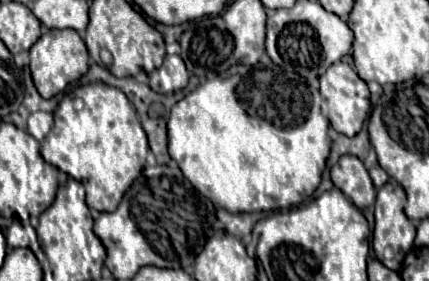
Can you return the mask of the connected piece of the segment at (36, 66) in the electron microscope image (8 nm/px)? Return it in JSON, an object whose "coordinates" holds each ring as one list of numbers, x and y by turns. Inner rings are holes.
{"coordinates":[[48,29,30,49,30,71,42,97,54,97,88,71,88,49,74,29]]}

